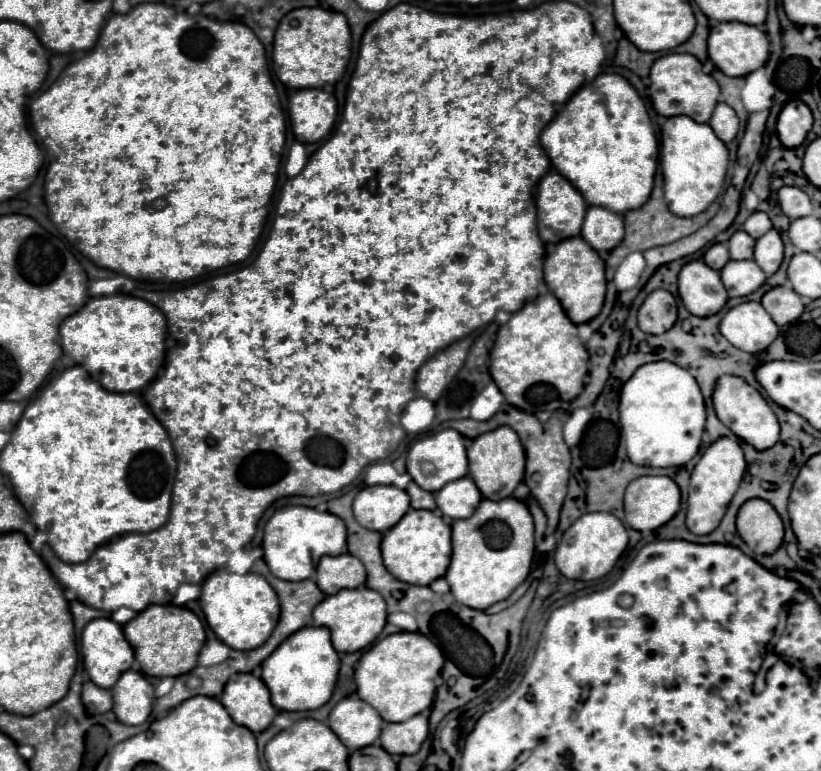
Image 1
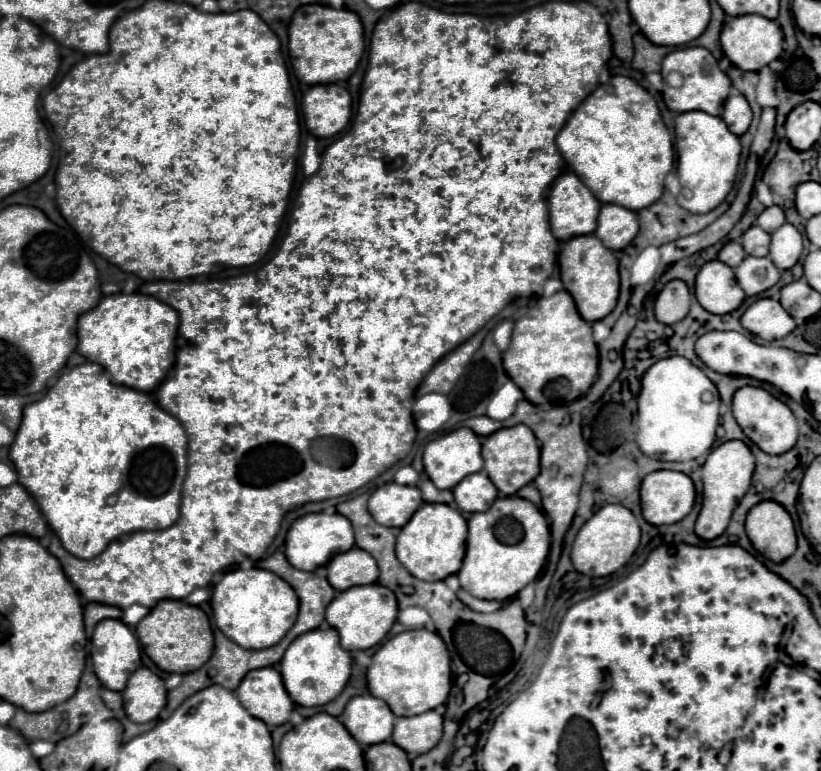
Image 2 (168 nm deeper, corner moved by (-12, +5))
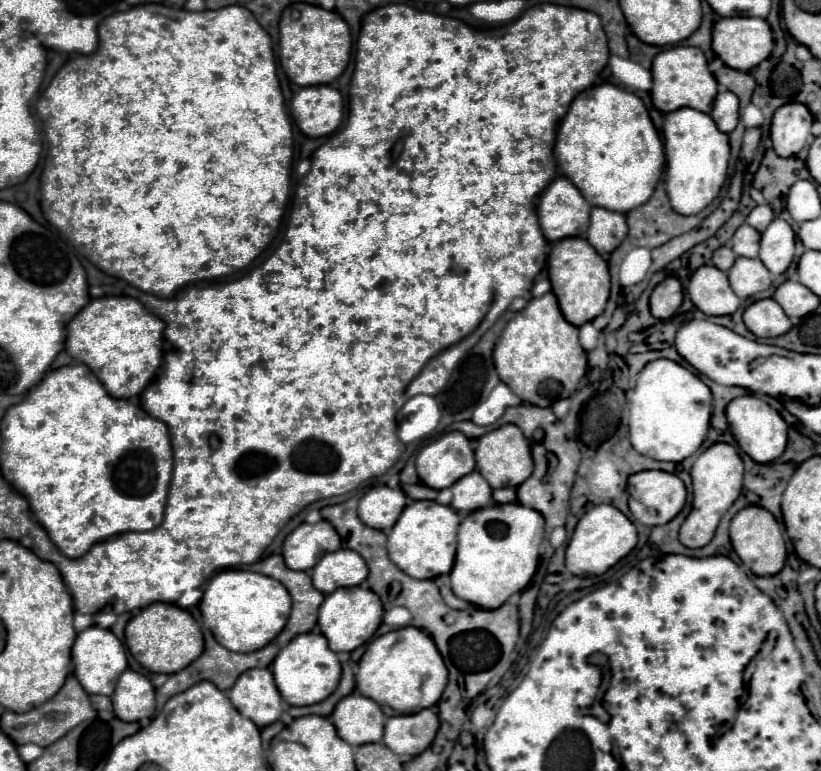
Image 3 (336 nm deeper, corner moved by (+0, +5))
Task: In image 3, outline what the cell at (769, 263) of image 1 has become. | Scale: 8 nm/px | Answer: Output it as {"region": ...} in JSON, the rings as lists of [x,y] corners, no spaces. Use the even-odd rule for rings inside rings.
{"region":[[[783,219],[771,221],[771,225],[761,233],[759,259],[773,275],[781,275],[793,261],[793,255],[795,255],[793,229]]]}

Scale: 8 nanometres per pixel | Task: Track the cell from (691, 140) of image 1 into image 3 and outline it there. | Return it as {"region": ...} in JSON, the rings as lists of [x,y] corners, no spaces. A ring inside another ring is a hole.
{"region":[[[677,109],[677,113],[669,113],[665,117],[663,137],[667,157],[665,183],[671,207],[679,215],[695,215],[719,195],[721,185],[726,182],[730,158],[729,139],[717,129],[715,121],[707,113],[697,113],[697,109]]]}

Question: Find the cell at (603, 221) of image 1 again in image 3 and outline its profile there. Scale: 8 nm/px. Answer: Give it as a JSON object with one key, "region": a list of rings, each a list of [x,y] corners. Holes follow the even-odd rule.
{"region":[[[601,207],[591,209],[591,221],[585,239],[601,255],[613,253],[619,247],[619,243],[625,239],[625,235],[627,235],[627,221],[623,213],[613,213]]]}

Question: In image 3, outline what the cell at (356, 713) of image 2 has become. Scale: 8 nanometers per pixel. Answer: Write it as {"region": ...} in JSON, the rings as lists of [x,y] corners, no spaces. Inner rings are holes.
{"region":[[[351,693],[343,697],[335,711],[325,717],[337,727],[337,735],[349,745],[363,745],[381,741],[385,715],[381,707],[361,693]]]}

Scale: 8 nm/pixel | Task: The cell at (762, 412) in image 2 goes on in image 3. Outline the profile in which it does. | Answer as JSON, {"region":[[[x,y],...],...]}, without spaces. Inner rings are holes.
{"region":[[[743,395],[743,397],[735,397],[733,401],[729,401],[727,409],[725,409],[725,417],[729,423],[729,429],[735,437],[735,441],[739,443],[739,447],[757,463],[769,463],[773,459],[777,459],[787,445],[787,423],[783,421],[783,417],[765,401],[753,397],[753,395]]]}

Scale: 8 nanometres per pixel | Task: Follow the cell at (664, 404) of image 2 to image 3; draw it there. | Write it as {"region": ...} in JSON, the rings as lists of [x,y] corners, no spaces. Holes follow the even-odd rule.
{"region":[[[655,359],[647,363],[633,387],[629,441],[633,449],[657,461],[681,463],[693,455],[707,437],[711,417],[711,391],[689,369],[671,359]]]}

